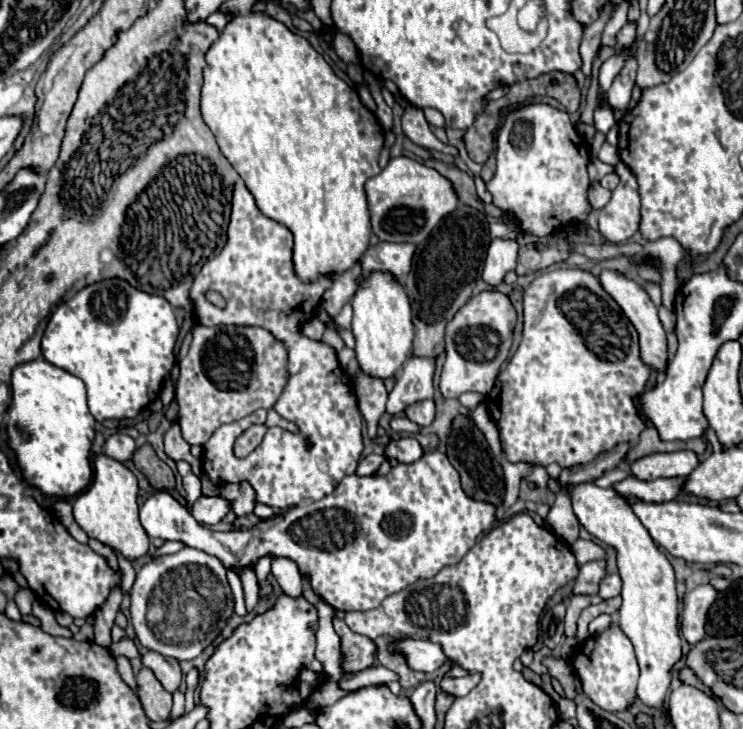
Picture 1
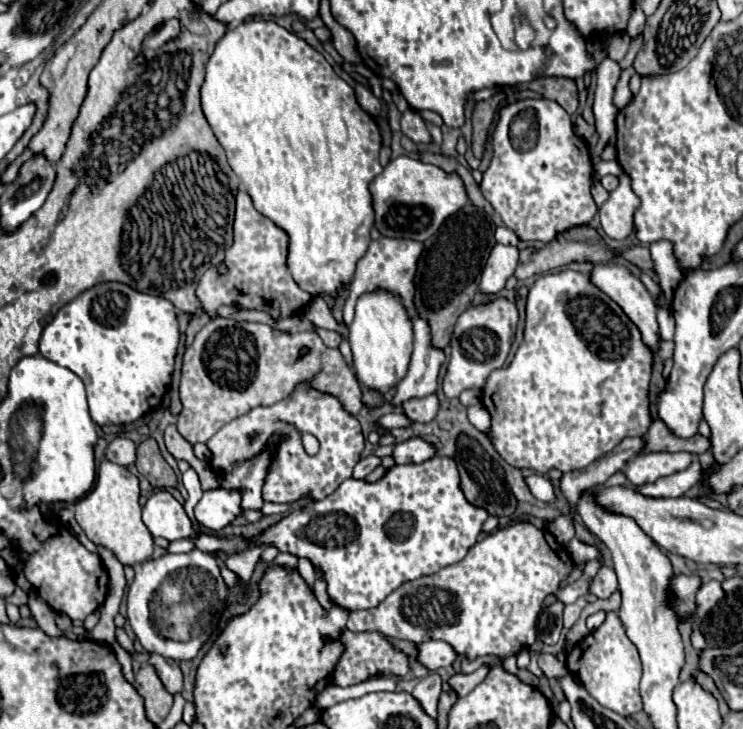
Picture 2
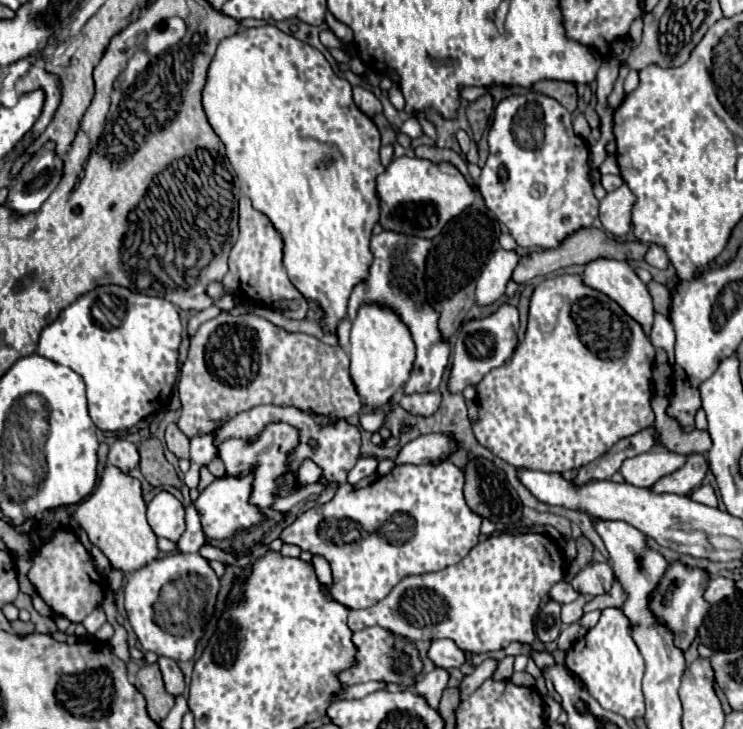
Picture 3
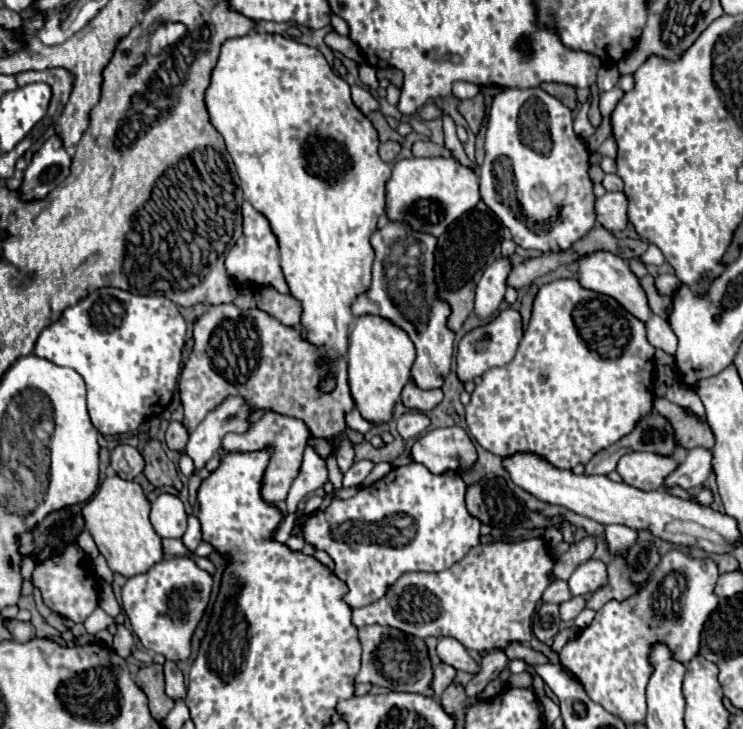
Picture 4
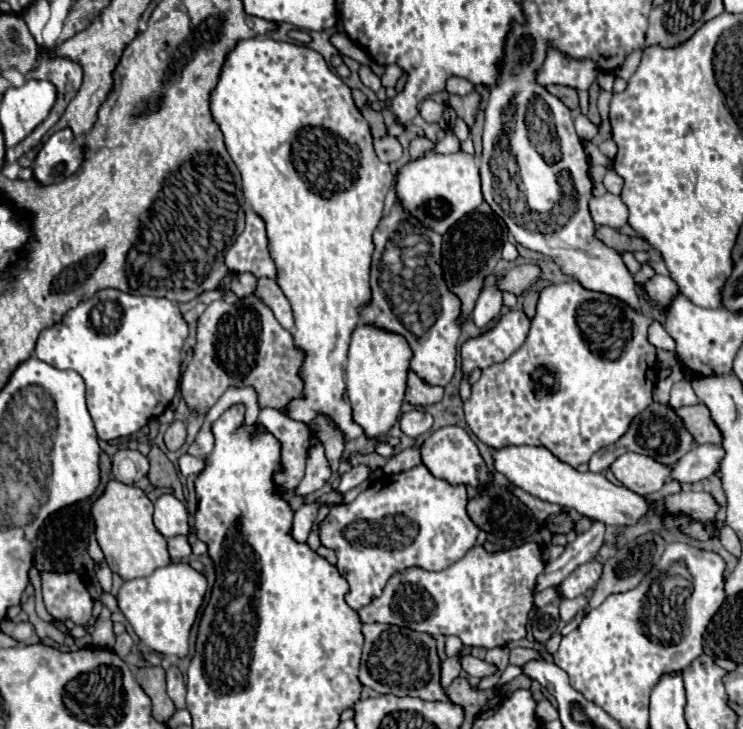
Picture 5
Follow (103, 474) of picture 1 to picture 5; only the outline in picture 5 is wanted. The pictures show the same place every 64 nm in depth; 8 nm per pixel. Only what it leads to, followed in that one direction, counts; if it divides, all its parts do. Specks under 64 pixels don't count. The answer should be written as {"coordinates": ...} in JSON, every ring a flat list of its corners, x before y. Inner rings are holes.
{"coordinates":[[114,478,106,484,102,496,98,496,90,508,94,518,94,534,104,552,106,564,122,580,150,576,156,568,170,564,166,538,154,528,152,510,152,502,138,486,124,484]]}

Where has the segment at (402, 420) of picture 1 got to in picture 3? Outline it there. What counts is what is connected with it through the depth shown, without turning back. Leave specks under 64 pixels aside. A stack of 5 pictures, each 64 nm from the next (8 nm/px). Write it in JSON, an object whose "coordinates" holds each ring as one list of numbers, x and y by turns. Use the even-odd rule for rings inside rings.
{"coordinates":[[376,412,376,414,360,414,360,426,368,432,378,432,386,424,386,414]]}

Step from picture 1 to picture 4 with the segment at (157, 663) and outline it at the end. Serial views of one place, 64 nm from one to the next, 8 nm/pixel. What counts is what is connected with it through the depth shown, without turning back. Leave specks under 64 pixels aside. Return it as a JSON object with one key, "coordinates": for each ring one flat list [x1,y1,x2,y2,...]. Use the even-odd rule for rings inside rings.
{"coordinates":[[172,660,164,662,164,676,166,676,166,694,174,700,184,698,186,696,186,684,184,684,184,676,178,670,176,662,172,662]]}

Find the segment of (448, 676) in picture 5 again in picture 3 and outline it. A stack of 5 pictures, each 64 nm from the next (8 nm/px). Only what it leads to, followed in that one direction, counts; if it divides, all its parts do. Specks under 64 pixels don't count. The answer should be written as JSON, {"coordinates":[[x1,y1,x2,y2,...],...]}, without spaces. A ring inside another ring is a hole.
{"coordinates":[[434,668,430,674,422,676,416,682,414,692,420,694,432,710,436,710,438,702,440,702,440,696,442,696,442,690,446,688,446,682,448,682,448,672,444,668]]}

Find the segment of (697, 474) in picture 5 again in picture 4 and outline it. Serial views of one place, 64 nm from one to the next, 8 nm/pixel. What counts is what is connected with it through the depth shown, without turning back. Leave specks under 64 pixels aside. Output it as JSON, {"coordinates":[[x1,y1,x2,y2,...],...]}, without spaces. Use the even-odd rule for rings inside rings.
{"coordinates":[[692,448,684,452,682,464,662,482,662,488,680,486,684,490,702,486,708,474,712,472,712,454,706,448]]}

